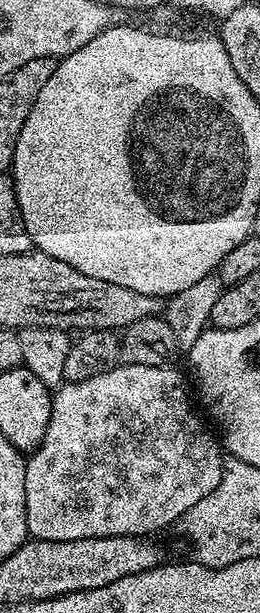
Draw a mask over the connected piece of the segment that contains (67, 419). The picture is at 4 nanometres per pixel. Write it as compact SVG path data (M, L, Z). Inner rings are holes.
M121 364L109 372L101 372L101 376L89 376L89 380L67 382L54 391L51 400L49 428L45 428L45 436L36 450L30 451L25 468L25 516L27 517L27 533L31 538L41 540L85 540L86 538L104 538L105 536L155 536L158 530L178 523L217 484L221 484L221 476L225 469L225 454L221 442L214 433L207 431L208 423L199 419L200 411L193 401L193 394L187 391L187 382L183 374L175 370L174 365L150 366L149 364Z

